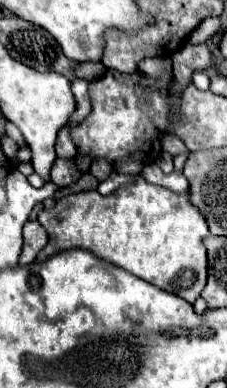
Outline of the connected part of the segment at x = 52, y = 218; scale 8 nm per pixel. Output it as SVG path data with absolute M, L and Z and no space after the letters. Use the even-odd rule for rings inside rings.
M135 176L133 182L119 186L111 194L111 202L97 190L85 190L59 198L53 208L41 210L37 220L49 234L49 244L39 252L37 260L79 246L191 304L207 284L203 238L211 232L205 216L191 204L189 190L177 194Z

